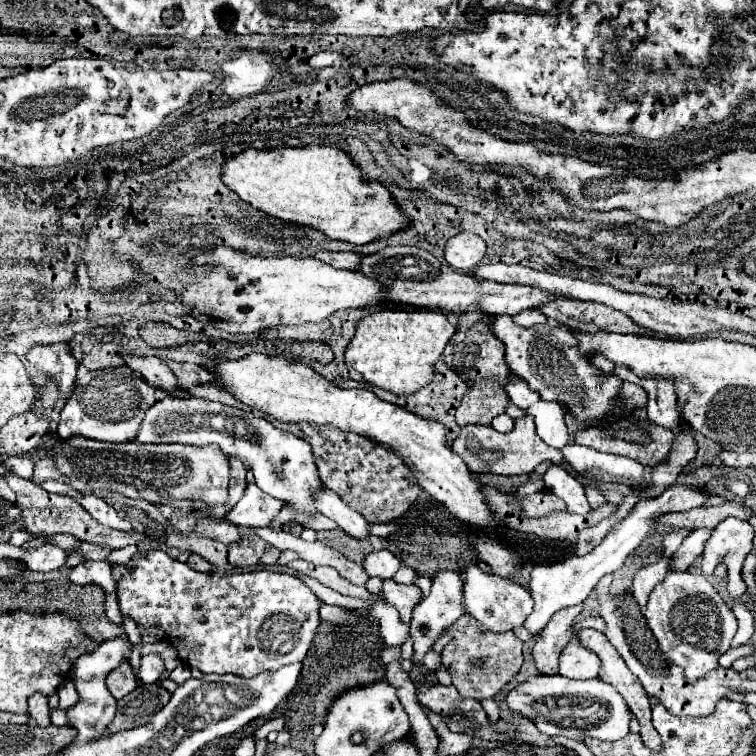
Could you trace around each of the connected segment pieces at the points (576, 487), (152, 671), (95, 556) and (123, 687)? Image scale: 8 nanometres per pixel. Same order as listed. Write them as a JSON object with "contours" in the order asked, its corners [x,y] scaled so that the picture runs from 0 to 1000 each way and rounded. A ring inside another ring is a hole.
{"contours":[[[[730,614],[720,630],[722,638],[722,648],[735,653],[738,659],[743,659],[751,667],[751,675],[759,680],[772,680],[780,675],[780,667],[772,656],[772,651],[767,648],[767,638],[759,635],[749,622],[743,622],[741,616]]],[[[196,865],[188,868],[188,881],[185,881],[185,902],[190,905],[204,905],[217,889],[217,876],[209,865]]],[[[108,717],[108,720],[103,722],[103,730],[108,730],[116,741],[140,741],[148,728],[146,728],[146,725],[135,725],[135,722],[130,722],[130,720]]],[[[169,876],[163,877],[146,886],[143,894],[140,894],[140,910],[148,915],[148,921],[153,926],[164,923],[164,921],[172,918],[175,913],[180,911],[180,899],[175,894],[175,881]]]]}

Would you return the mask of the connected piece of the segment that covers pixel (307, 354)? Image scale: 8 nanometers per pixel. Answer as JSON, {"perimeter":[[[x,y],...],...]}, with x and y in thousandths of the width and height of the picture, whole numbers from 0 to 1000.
{"perimeter":[[[402,452],[402,474],[437,481],[442,476],[442,466],[431,452]]]}

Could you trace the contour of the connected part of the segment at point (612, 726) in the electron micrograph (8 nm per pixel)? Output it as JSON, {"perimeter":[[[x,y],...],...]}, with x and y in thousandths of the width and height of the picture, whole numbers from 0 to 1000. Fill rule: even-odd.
{"perimeter":[[[709,894],[688,905],[669,921],[669,934],[704,952],[722,974],[749,974],[754,979],[791,976],[820,979],[833,966],[833,937],[817,913],[794,897],[754,899],[749,894]]]}

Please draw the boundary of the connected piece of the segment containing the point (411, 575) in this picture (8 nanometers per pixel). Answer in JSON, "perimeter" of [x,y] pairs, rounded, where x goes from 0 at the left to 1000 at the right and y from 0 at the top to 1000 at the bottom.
{"perimeter":[[[529,746],[526,757],[519,762],[521,770],[534,770],[534,772],[545,772],[548,765],[550,765],[550,757],[545,751],[540,751],[537,746]]]}

